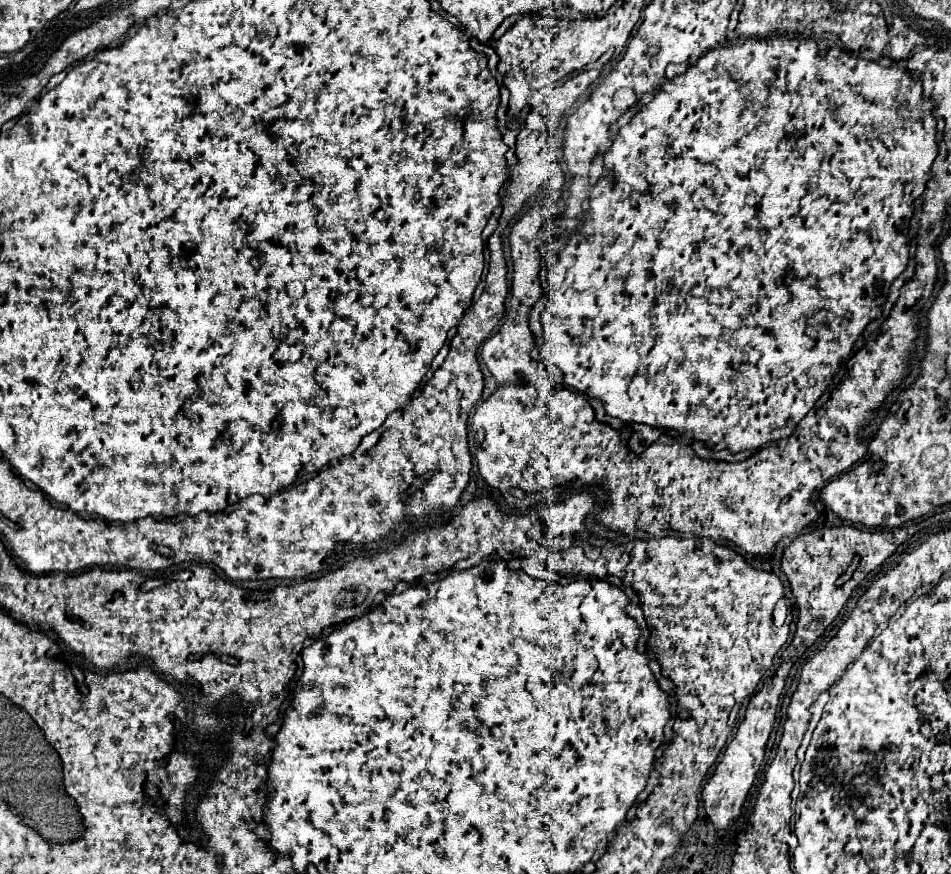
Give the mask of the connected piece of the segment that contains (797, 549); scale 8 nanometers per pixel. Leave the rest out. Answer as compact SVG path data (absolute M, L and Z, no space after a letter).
M920 522L896 528L896 530L858 530L854 526L838 526L838 528L818 528L808 534L796 536L790 546L786 546L782 556L782 570L788 576L792 592L796 596L796 604L800 610L798 628L792 644L782 652L782 658L796 660L804 654L808 646L822 635L822 632L834 622L840 608L846 604L850 592L864 580L868 572L880 566L904 540L912 534L932 524Z

